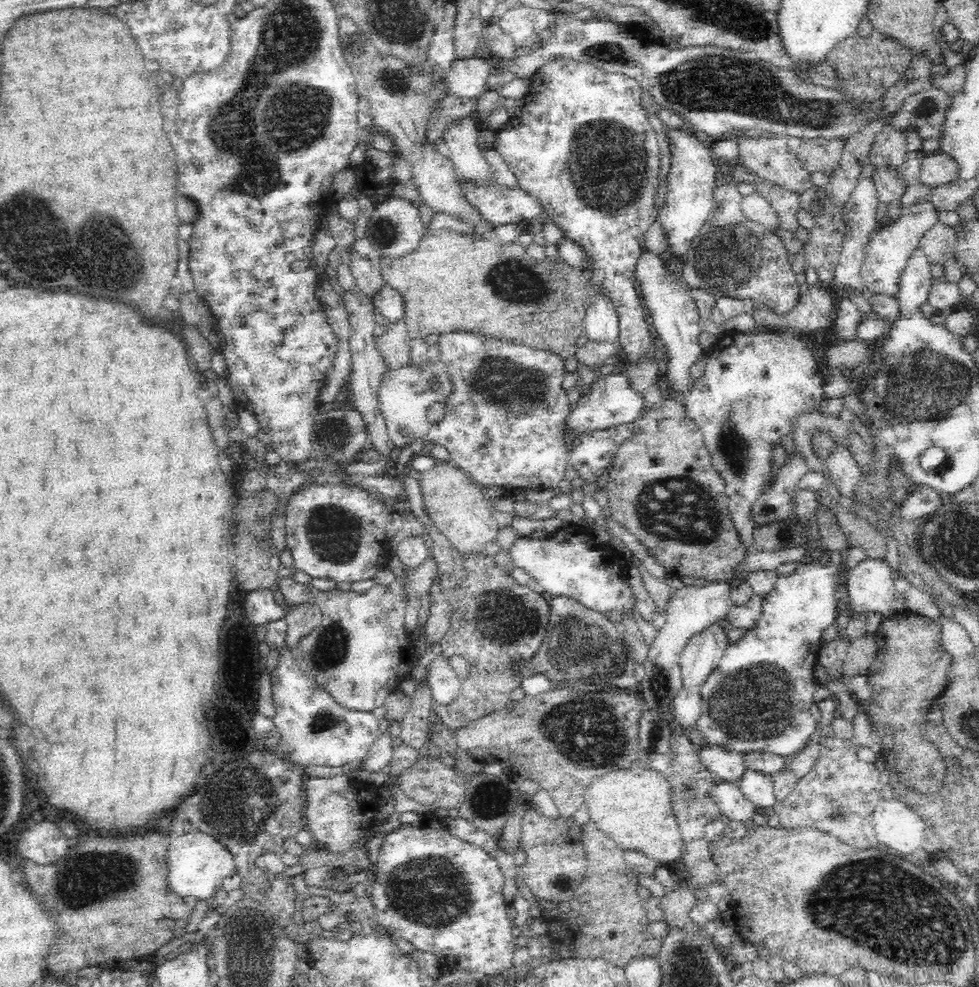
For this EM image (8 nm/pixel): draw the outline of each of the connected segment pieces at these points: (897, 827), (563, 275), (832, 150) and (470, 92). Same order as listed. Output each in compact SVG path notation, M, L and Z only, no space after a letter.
M896 798L878 801L873 814L878 842L900 854L921 850L926 836L926 823L912 807Z
M445 229L425 230L413 251L396 258L381 257L381 273L387 286L402 293L405 310L402 319L411 339L425 338L432 333L471 331L490 338L522 341L531 347L554 351L565 359L575 357L576 340L584 334L585 312L596 289L582 269L556 257L536 261L528 256L526 250L516 241L502 244L499 240L481 238L476 234L460 234Z
M814 138L802 140L798 146L798 158L810 172L830 175L841 159L845 140L840 138Z
M484 53L465 60L454 60L449 72L450 92L475 102L485 91L488 76L492 71Z

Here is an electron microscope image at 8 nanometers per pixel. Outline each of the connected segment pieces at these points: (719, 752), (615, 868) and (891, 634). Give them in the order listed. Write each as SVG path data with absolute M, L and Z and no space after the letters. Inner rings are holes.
M709 744L699 749L700 763L712 774L717 784L730 783L739 786L746 772L745 756Z
M591 821L581 827L583 841L588 849L588 868L578 888L570 898L558 901L554 908L542 909L541 921L547 928L546 935L550 939L550 958L537 958L541 963L556 961L557 959L582 958L601 959L612 962L624 969L626 964L640 955L642 944L650 938L648 918L644 910L645 899L638 896L638 875L626 865L624 859L617 852L617 844ZM596 858L600 858L600 862Z
M902 610L889 617L874 634L879 648L866 674L867 684L871 688L871 696L865 704L865 713L871 722L882 724L894 722L896 724L896 720L904 722L904 718L910 718L910 722L916 724L930 712L932 703L942 696L948 686L950 668L954 662L954 655L948 653L945 646L942 645L942 633L943 626L937 621Z

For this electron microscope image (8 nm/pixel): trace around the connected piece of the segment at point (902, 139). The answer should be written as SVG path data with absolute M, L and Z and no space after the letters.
M885 124L881 129L870 146L869 162L876 167L902 164L909 152L905 130L890 124Z

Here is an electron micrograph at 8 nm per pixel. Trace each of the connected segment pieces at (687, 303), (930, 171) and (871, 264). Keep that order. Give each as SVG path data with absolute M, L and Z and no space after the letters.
M644 248L643 253L638 257L635 269L644 306L649 310L650 323L658 332L658 338L662 340L669 356L666 368L669 385L677 394L684 396L694 380L689 372L690 367L694 366L700 354L704 354L698 342L702 330L698 324L696 305L690 298L689 291L692 289L682 280L680 273L669 270L662 259L648 248Z
M936 151L924 156L919 181L930 187L954 182L960 176L960 161L946 151Z
M920 198L908 208L904 207L900 218L890 224L880 225L870 236L870 242L866 246L865 259L861 266L861 277L864 286L872 294L885 294L894 296L898 291L899 278L902 269L907 265L910 254L919 247L920 239L927 230L930 230L938 222L938 209L934 203L926 198Z

